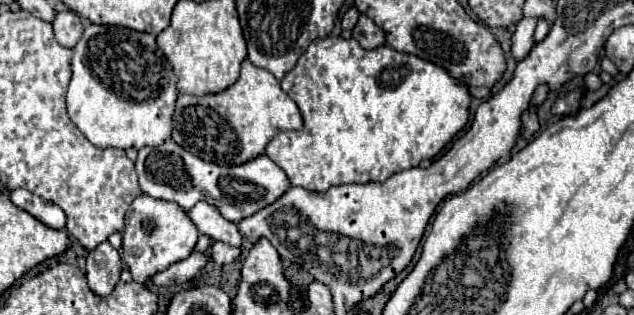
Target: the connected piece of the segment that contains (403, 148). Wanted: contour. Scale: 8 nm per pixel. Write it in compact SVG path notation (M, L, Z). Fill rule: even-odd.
M323 37L323 39L315 39L307 51L299 57L299 61L295 63L295 67L281 79L281 89L297 103L297 107L301 109L301 115L305 119L305 127L301 131L281 131L277 133L267 149L265 155L269 159L273 159L289 177L291 185L301 185L305 189L313 189L313 191L327 191L329 187L335 185L345 185L345 183L369 183L369 181L385 181L389 179L393 173L399 173L403 169L409 167L417 167L419 161L423 159L433 159L469 121L469 105L471 105L471 95L469 89L463 81L455 79L453 75L447 73L447 69L425 61L417 55L409 55L409 53L399 53L393 51L391 47L383 45L383 47L375 47L375 49L363 49L355 39L343 39L343 37Z

